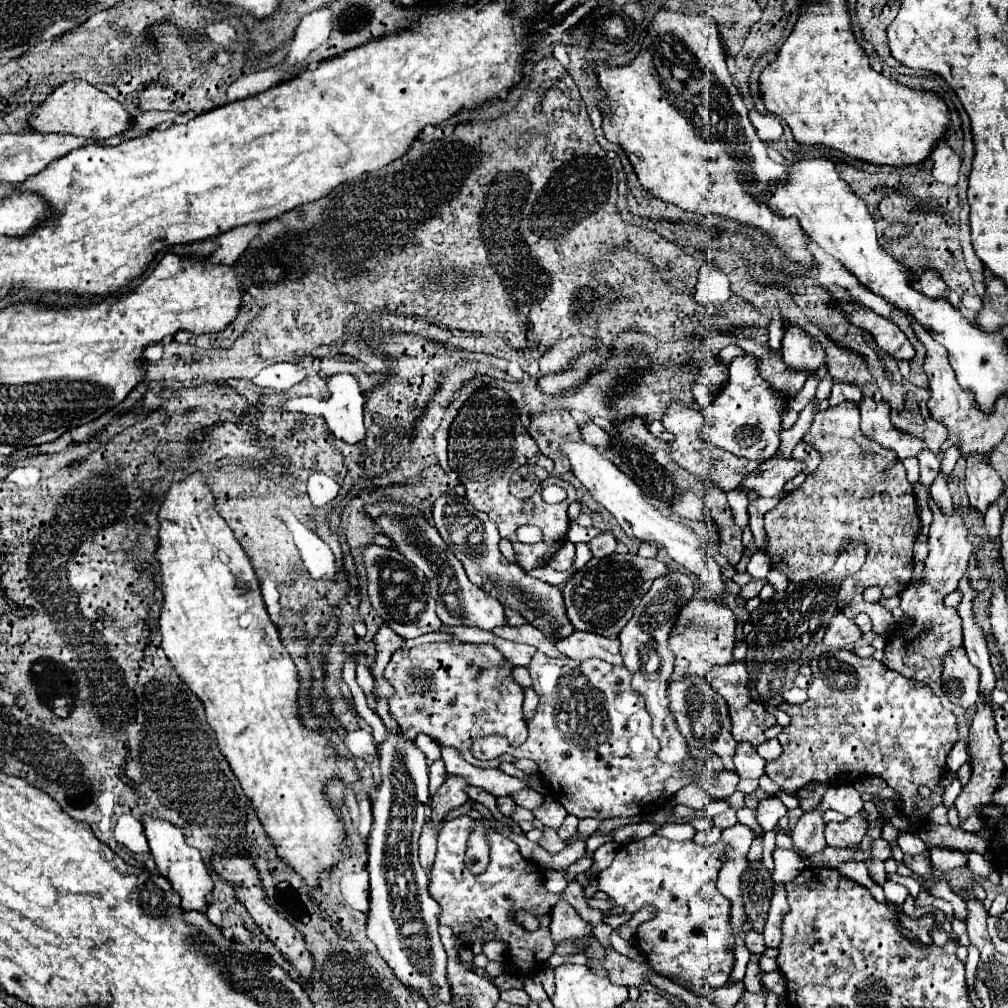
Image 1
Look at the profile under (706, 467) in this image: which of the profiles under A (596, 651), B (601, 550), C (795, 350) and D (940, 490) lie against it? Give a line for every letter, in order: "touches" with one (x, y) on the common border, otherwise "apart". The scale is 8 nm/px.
A: apart
B: apart
C: apart
D: apart

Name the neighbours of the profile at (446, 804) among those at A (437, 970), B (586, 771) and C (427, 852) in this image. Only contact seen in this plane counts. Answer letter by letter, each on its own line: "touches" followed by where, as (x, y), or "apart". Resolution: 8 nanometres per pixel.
A: touches (429, 808)
B: apart
C: touches (433, 822)

